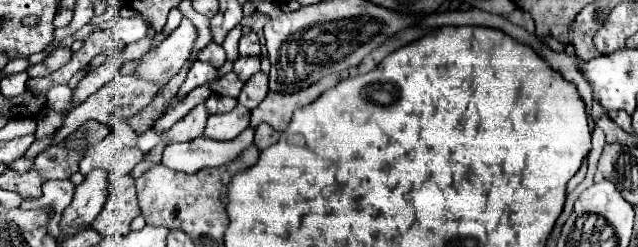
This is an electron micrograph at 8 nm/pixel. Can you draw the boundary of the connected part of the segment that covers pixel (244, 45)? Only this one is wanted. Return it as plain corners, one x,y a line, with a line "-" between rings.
247,33
241,37
239,41
239,55
253,55
253,57
259,57
261,55
261,45
259,45
259,37
257,33

